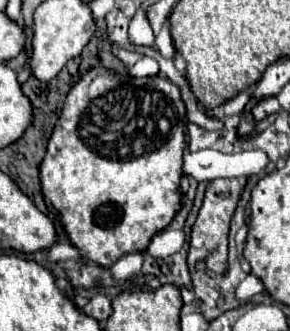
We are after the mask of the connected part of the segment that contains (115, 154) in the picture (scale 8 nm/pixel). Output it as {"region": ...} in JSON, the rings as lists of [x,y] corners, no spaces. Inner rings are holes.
{"region":[[[92,68],[70,88],[66,102],[62,106],[62,114],[52,128],[52,134],[50,134],[50,140],[46,146],[46,156],[40,164],[40,188],[42,188],[42,196],[44,196],[46,204],[52,206],[60,214],[60,222],[66,230],[66,236],[80,250],[82,258],[88,258],[102,268],[110,268],[124,254],[144,252],[148,248],[152,236],[156,232],[164,230],[172,222],[174,214],[180,210],[180,198],[182,198],[180,178],[182,178],[182,154],[186,148],[184,128],[186,128],[186,106],[180,98],[180,90],[174,84],[170,84],[170,80],[166,80],[166,78],[158,78],[158,76],[156,78],[128,78],[128,76],[116,74],[106,68]],[[136,136],[144,138],[142,154],[134,154],[132,146],[134,146]]]}

